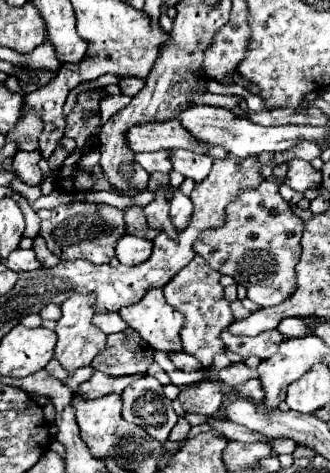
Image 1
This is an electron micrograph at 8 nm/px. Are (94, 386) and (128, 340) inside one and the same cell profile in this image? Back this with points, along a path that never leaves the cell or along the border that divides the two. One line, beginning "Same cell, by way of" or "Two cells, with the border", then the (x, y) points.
Two cells, with the border (94, 370), (99, 371), (99, 373), (104, 373), (107, 377), (112, 378), (135, 376)

